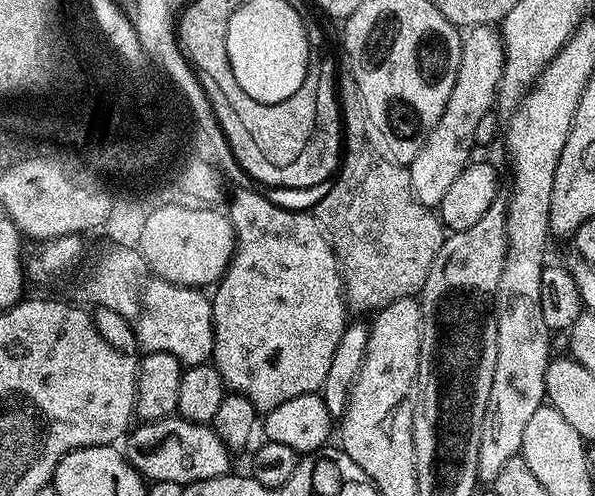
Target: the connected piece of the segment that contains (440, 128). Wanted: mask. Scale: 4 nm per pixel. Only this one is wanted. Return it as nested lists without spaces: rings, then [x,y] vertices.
[[[497,25],[472,26],[465,31],[459,72],[446,111],[427,137],[422,151],[408,165],[412,192],[420,204],[431,208],[441,207],[456,176],[460,176],[460,172],[464,172],[464,168],[470,165],[470,153],[476,150],[476,127],[485,114],[495,109],[505,59],[504,44]]]

